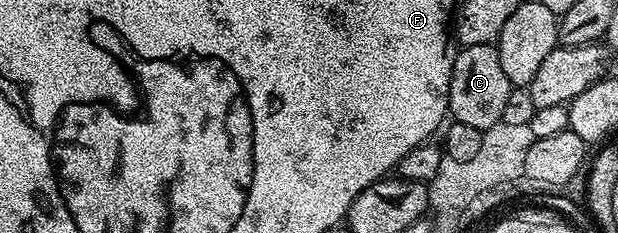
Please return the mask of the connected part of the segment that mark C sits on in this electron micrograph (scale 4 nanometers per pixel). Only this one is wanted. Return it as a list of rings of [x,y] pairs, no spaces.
[[[492,44],[469,45],[455,56],[453,73],[449,81],[447,109],[450,118],[461,125],[473,125],[473,129],[485,132],[491,126],[503,122],[505,105],[512,85],[501,70],[498,46]]]

